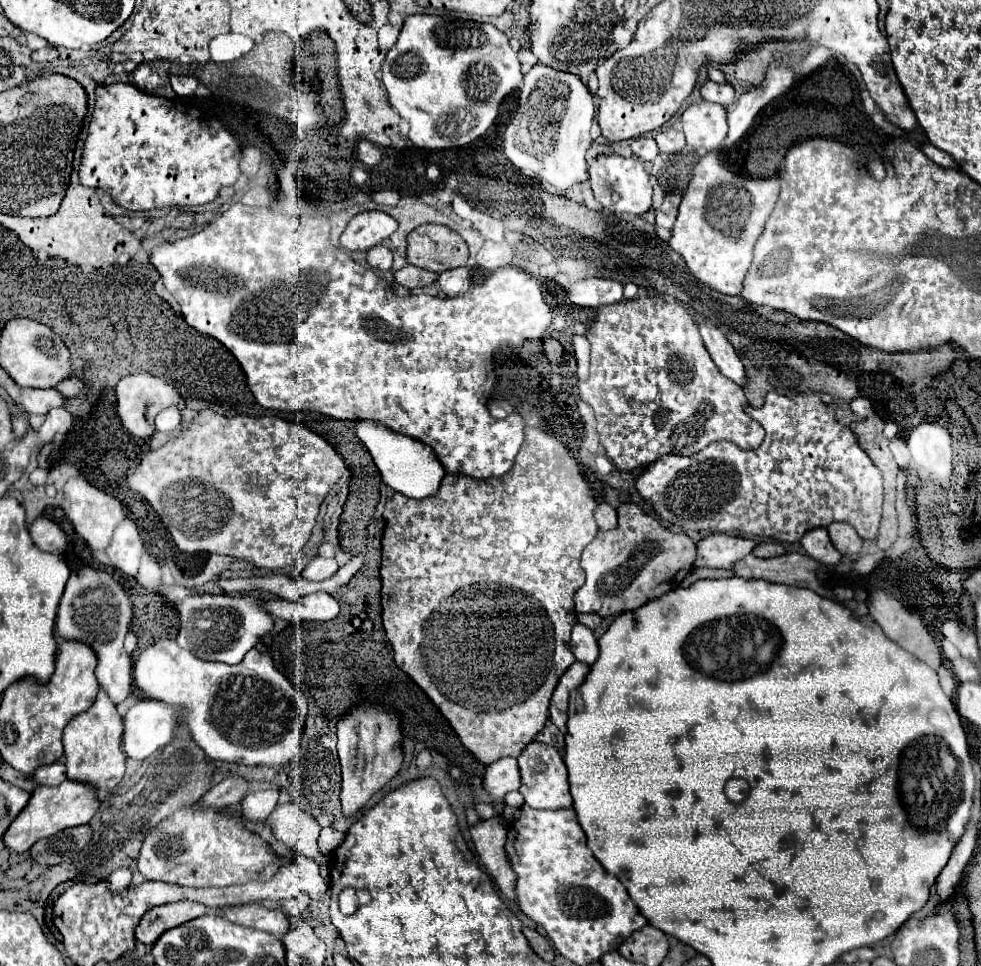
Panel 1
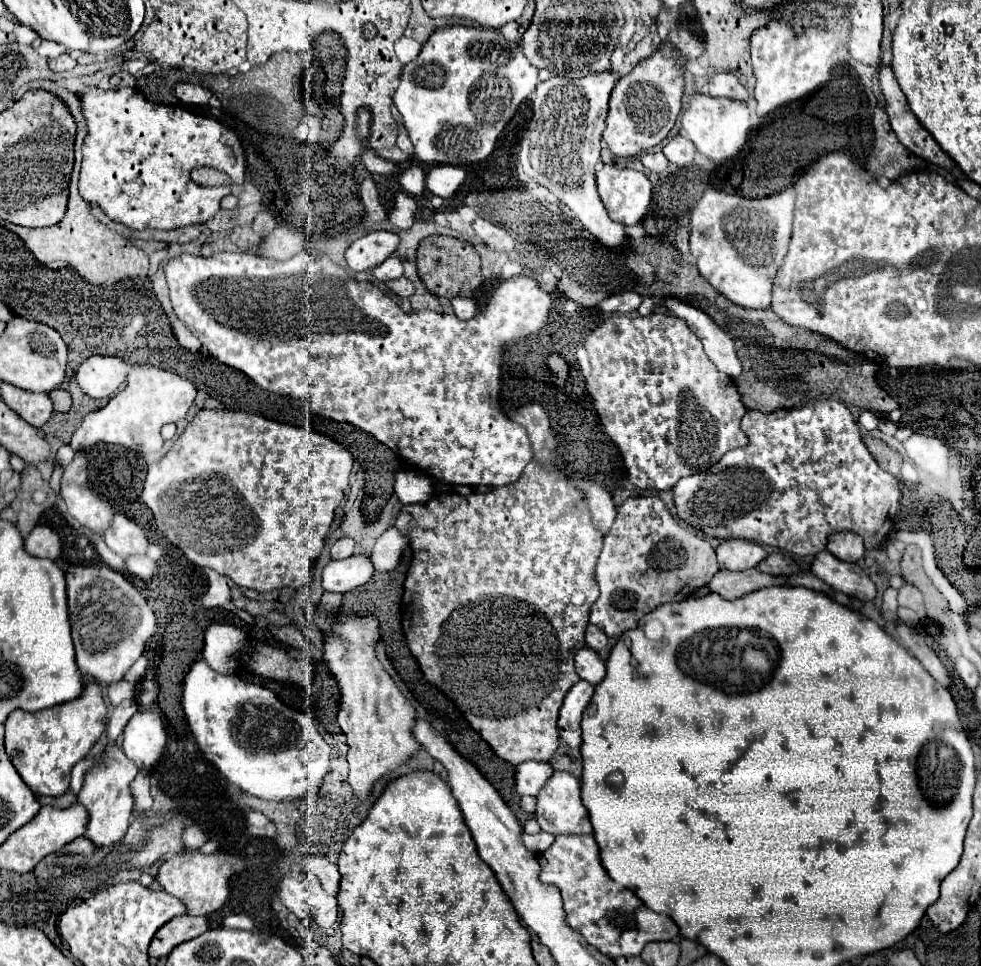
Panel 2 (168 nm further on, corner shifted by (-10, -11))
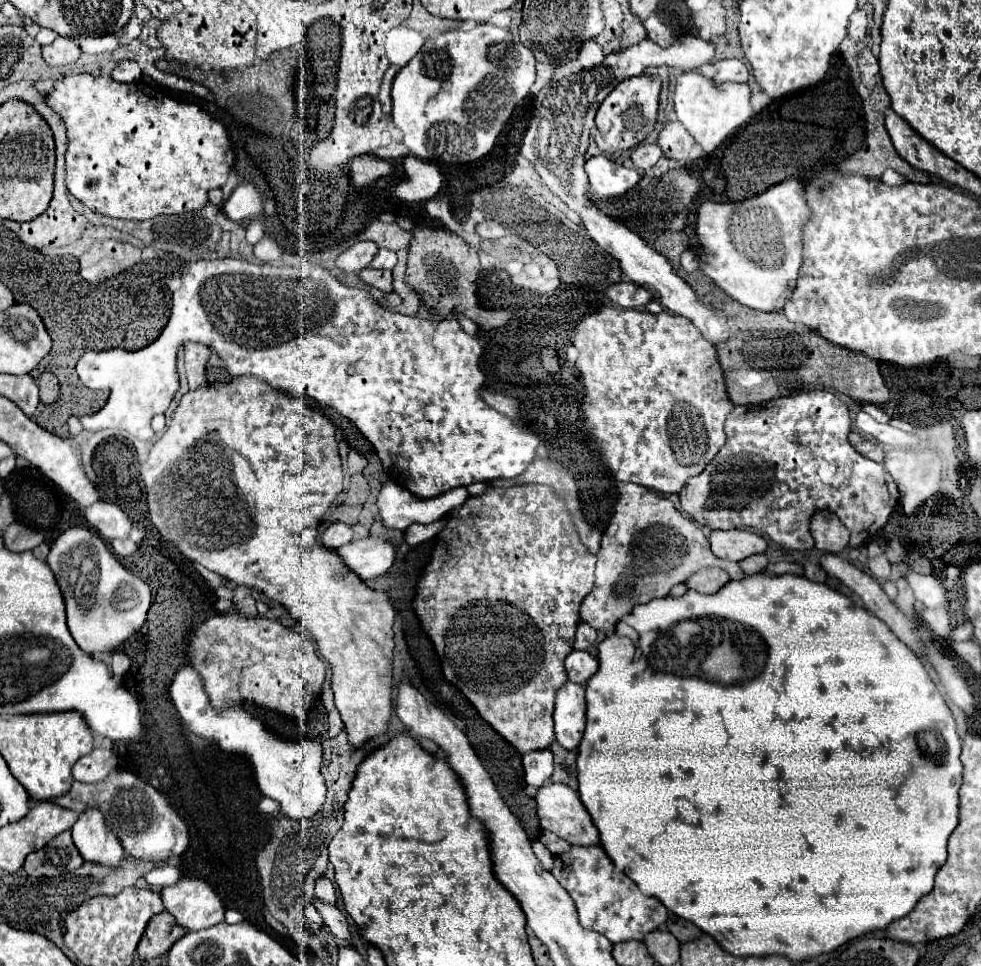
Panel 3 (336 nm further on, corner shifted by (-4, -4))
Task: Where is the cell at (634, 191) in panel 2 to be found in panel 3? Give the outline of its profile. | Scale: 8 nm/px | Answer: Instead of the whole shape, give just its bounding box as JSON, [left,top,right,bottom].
[585,155,639,199]

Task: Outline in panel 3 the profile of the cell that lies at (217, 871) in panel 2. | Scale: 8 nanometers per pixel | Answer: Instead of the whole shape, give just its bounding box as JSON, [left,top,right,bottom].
[161,879,223,933]

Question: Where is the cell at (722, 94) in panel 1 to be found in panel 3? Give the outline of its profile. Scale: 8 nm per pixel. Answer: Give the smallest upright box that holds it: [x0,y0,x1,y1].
[715,59,749,83]

